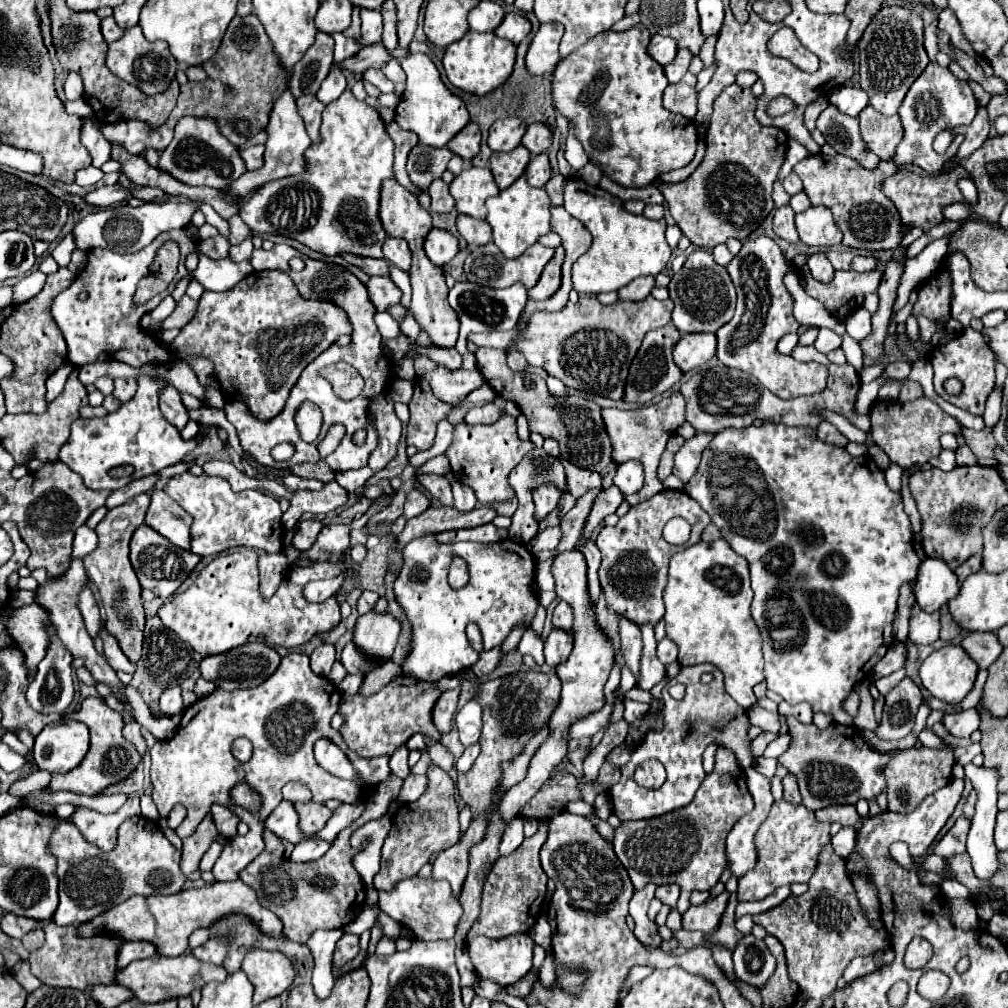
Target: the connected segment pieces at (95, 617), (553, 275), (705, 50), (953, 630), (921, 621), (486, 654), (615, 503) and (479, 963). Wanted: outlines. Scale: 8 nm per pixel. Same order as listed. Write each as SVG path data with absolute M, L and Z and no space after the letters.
M85 587L83 595L79 595L79 609L81 609L81 615L83 615L83 621L85 621L85 627L87 627L89 635L93 639L99 637L99 633L103 631L103 621L101 621L99 607L97 607L89 587Z
M557 247L557 249L555 249L553 259L551 259L551 261L547 263L547 267L543 269L539 283L537 283L533 289L529 289L529 299L543 301L543 299L551 297L551 295L553 295L553 293L559 289L559 283L561 283L561 265L563 265L563 259L565 259L563 247Z
M708 36L705 43L701 47L699 57L702 60L704 67L709 67L714 61L715 45L717 36Z
M943 605L940 609L941 613L941 631L940 639L942 641L953 641L957 639L957 635L961 633L961 629L955 625L955 621L951 619L951 615L948 611L948 606Z
M913 605L909 619L909 641L915 645L933 645L939 639L939 613L925 613Z
M495 647L495 651L483 651L481 653L481 659L479 663L475 663L471 667L471 671L477 675L477 677L483 677L483 675L489 675L501 661L501 653L499 653L499 647Z
M615 485L609 487L609 489L603 489L603 491L599 493L599 497L595 499L595 505L593 505L593 509L591 509L589 517L587 517L587 525L585 525L585 529L583 529L585 539L591 539L593 531L597 529L597 525L599 525L607 515L615 513L617 507L623 503L623 499L625 499L625 495L623 495Z
M523 933L523 935L511 935L507 939L487 939L487 937L475 937L467 941L467 949L471 955L471 961L477 969L477 975L481 979L493 979L499 985L513 985L517 983L523 975L527 975L533 967L533 939Z

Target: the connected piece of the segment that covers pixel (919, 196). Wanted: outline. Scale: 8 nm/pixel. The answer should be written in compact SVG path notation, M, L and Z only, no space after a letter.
M959 165L955 169L951 169L949 173L937 173L937 175L919 175L909 169L897 169L891 177L887 177L881 183L881 191L887 199L893 201L895 209L899 211L903 227L921 227L927 233L933 225L937 225L945 219L943 207L965 201L957 187L959 179L963 179L963 177L969 177L969 173Z

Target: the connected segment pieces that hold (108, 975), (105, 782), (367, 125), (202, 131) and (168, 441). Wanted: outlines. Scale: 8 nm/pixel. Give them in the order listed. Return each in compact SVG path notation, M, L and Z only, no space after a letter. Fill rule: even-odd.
M53 921L45 927L47 941L41 949L33 951L29 957L29 965L33 975L37 975L45 985L51 987L71 987L87 993L95 985L111 985L115 983L115 963L117 951L123 943L117 939L107 939L107 935L97 935L95 939L79 939L75 935L75 927L59 927Z
M85 697L81 703L81 709L77 713L69 715L75 721L81 721L91 731L91 747L81 761L79 767L65 775L53 775L49 789L51 791L71 791L71 793L83 793L83 795L99 795L109 785L125 781L141 763L139 751L123 737L123 715L115 713L107 707L107 703L99 697Z
M346 89L339 99L325 107L319 135L321 141L311 143L311 147L303 155L307 165L305 171L263 185L245 203L243 221L253 233L279 233L297 239L299 243L323 255L335 257L341 253L351 253L361 257L383 259L381 249L389 235L379 219L379 199L383 181L393 177L393 143L387 131L383 129L379 113L371 109L365 101L358 101L351 90Z
M189 115L177 123L175 137L159 159L159 169L169 171L169 175L185 185L207 185L213 189L227 187L227 183L239 179L239 175L247 171L239 157L239 149L221 135L215 119Z
M137 375L137 383L139 389L135 397L123 403L115 413L109 413L107 417L77 419L73 423L69 443L65 443L59 453L61 461L77 471L83 477L85 487L89 489L121 489L133 479L141 479L145 475L159 473L163 467L181 463L195 449L197 439L183 441L179 431L163 417L159 409L159 395L165 389L167 381L159 375ZM119 465L131 465L135 469L133 477L109 477L109 471Z

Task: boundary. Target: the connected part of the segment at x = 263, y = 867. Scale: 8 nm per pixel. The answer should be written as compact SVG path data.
M393 774L380 783L374 794L376 798L371 797L367 800L368 806L361 817L353 821L347 829L343 829L337 835L337 839L331 843L329 851L315 863L293 863L285 859L283 843L277 839L275 833L264 831L263 838L269 839L265 839L263 853L255 861L251 861L251 867L245 867L239 877L241 881L245 881L245 885L249 885L259 895L259 903L281 919L283 933L287 939L305 943L313 931L341 929L361 913L365 901L365 885L351 863L357 851L351 849L349 839L355 829L387 813L389 803L398 797L402 784L403 780Z

